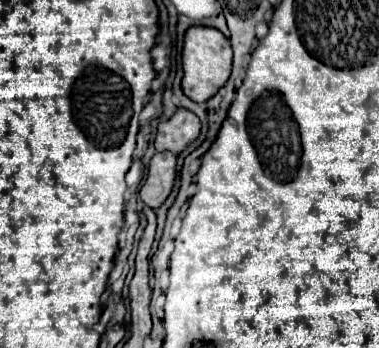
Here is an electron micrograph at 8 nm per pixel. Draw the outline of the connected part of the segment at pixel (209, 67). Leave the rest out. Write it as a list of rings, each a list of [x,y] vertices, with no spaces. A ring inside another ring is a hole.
[[[191,26],[185,32],[183,52],[181,52],[181,62],[183,62],[181,88],[183,88],[183,94],[195,102],[209,100],[227,82],[229,72],[231,72],[231,56],[233,56],[231,44],[217,28]]]

